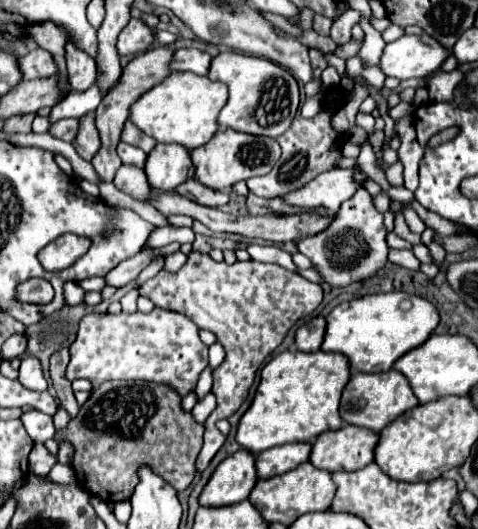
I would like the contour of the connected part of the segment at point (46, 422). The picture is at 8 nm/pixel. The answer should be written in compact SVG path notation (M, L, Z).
M24 412L22 424L34 442L46 442L56 432L52 424L52 416L44 412Z

